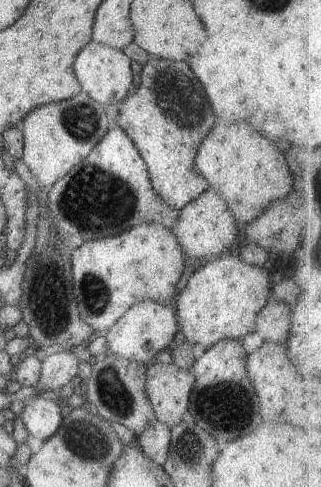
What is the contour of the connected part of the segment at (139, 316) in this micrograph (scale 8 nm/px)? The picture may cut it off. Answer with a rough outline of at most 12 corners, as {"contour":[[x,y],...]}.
{"contour":[[144,299],[103,332],[107,352],[148,366],[176,330],[172,304]]}

